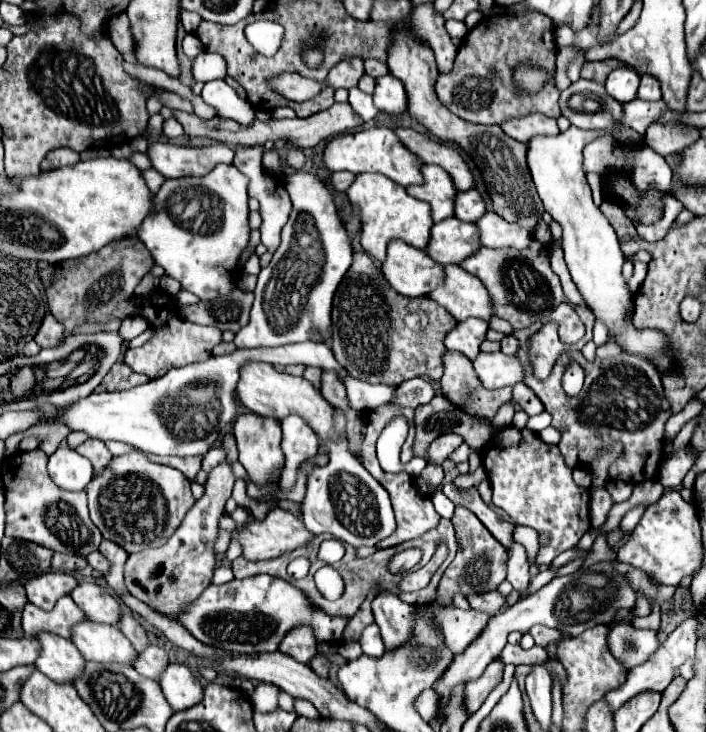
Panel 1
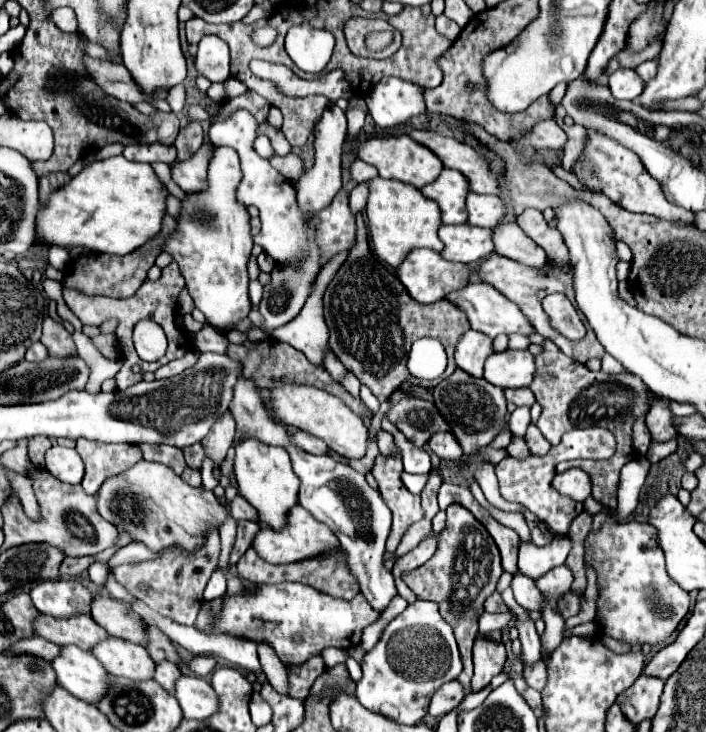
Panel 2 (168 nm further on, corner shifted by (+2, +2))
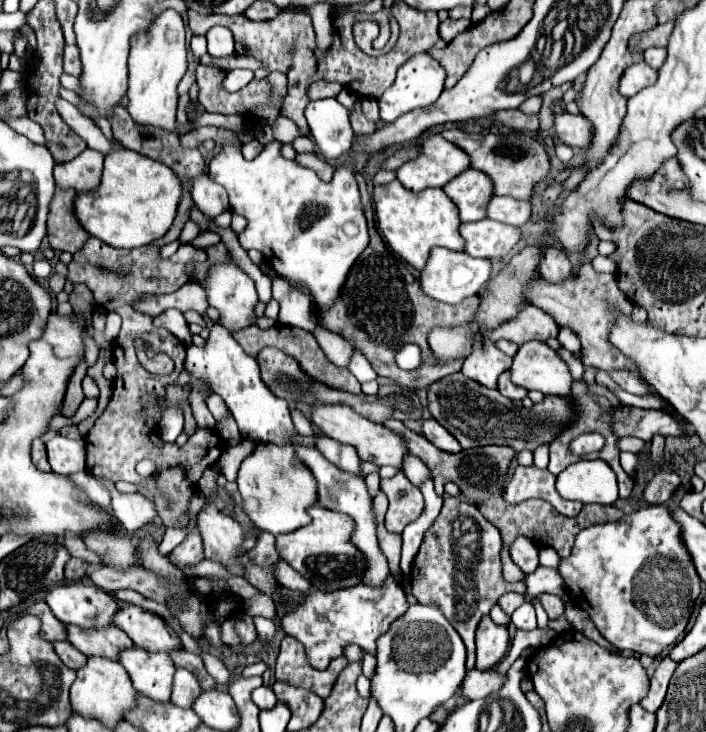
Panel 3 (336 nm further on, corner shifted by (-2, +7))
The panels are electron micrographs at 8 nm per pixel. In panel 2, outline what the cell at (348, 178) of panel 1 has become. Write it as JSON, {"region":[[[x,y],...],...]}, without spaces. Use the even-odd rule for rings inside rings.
{"region":[[[354,161],[352,167],[350,167],[350,177],[352,177],[356,183],[364,183],[364,181],[376,177],[376,175],[378,175],[376,169],[370,167],[370,165],[364,163],[364,161]]]}

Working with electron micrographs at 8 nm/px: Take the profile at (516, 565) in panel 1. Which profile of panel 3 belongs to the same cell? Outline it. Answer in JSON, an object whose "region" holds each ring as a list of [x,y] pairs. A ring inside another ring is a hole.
{"region":[[[540,594],[540,600],[542,600],[542,606],[548,614],[548,618],[558,618],[564,614],[564,602],[560,596],[554,596],[554,594]]]}

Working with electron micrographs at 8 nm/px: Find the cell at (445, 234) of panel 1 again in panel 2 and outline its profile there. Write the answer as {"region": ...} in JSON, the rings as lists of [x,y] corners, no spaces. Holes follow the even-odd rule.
{"region":[[[442,225],[438,229],[438,237],[444,243],[442,257],[454,263],[478,263],[482,257],[494,251],[490,229],[472,227],[472,225]]]}

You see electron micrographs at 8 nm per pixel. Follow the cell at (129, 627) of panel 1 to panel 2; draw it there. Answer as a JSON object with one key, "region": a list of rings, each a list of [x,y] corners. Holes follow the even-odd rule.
{"region":[[[148,627],[146,629],[146,651],[150,651],[150,657],[154,661],[162,661],[162,659],[168,659],[168,661],[174,661],[174,663],[182,663],[182,659],[178,657],[172,641],[156,627]]]}

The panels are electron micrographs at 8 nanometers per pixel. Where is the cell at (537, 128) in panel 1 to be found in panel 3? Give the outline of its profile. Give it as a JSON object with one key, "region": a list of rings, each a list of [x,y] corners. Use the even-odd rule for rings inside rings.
{"region":[[[562,112],[554,120],[554,128],[558,134],[558,140],[572,146],[572,148],[588,148],[590,140],[594,136],[590,120],[586,120],[582,114],[570,114]]]}

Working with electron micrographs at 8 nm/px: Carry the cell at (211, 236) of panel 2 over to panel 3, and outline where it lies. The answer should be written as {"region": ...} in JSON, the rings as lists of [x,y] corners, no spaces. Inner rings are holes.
{"region":[[[236,262],[212,266],[204,290],[210,306],[220,312],[218,322],[230,332],[254,324],[254,304],[258,302],[258,294],[252,278],[244,274]]]}

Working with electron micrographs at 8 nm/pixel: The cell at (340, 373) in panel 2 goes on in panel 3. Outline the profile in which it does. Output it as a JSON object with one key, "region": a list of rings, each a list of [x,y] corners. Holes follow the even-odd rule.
{"region":[[[274,278],[272,280],[272,298],[278,300],[278,304],[280,304],[278,322],[282,322],[286,326],[304,328],[304,330],[316,328],[318,322],[314,316],[314,304],[298,288],[292,288],[282,278]]]}

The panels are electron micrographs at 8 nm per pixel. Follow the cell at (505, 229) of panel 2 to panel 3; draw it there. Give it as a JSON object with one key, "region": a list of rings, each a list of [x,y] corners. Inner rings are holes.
{"region":[[[546,248],[542,254],[542,264],[540,264],[540,276],[552,284],[560,284],[562,280],[568,280],[574,272],[574,266],[566,252],[558,248]]]}

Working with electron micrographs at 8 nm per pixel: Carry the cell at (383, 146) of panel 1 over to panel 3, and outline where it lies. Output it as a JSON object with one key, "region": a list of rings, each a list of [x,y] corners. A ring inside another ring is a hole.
{"region":[[[440,134],[422,140],[420,146],[422,154],[396,170],[398,180],[412,192],[442,188],[454,176],[470,168],[470,156],[466,156],[462,148],[448,142]]]}

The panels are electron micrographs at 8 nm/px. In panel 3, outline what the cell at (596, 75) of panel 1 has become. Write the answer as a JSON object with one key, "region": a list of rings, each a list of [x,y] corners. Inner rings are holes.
{"region":[[[674,22],[658,24],[656,28],[644,32],[642,36],[634,36],[634,38],[630,40],[630,46],[632,46],[634,50],[642,50],[642,48],[646,50],[646,48],[652,48],[652,46],[666,46],[672,30],[674,30]]]}

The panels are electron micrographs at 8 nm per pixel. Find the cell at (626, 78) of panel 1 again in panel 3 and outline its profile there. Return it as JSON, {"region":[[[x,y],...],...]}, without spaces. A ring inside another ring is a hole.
{"region":[[[646,62],[634,64],[624,72],[624,76],[620,80],[620,94],[630,98],[630,96],[638,94],[642,88],[654,84],[656,78],[658,78],[658,72],[654,68],[650,68]]]}

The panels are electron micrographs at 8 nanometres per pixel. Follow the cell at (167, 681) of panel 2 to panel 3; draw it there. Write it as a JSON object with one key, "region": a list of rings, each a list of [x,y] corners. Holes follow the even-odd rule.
{"region":[[[184,668],[176,670],[174,676],[174,690],[172,690],[172,704],[180,708],[192,708],[194,700],[202,694],[202,688],[196,676]]]}

